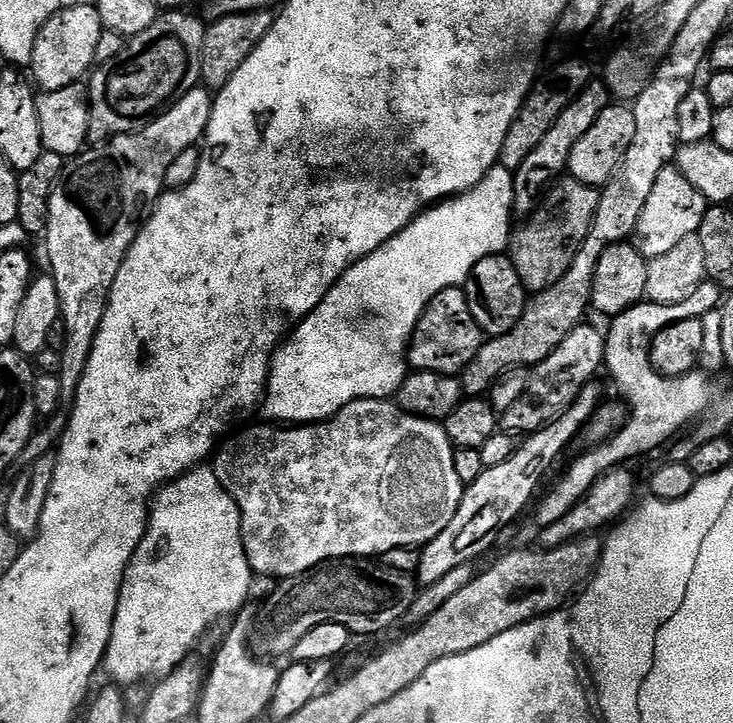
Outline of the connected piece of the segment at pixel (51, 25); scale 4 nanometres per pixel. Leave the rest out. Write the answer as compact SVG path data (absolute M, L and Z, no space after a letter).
M81 2L78 6L64 8L51 16L40 27L40 33L34 42L30 76L35 87L53 92L62 90L62 86L81 83L97 63L98 38L102 38L104 30L102 18L92 2Z

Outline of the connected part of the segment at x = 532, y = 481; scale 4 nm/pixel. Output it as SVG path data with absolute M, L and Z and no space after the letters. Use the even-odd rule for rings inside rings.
M599 383L586 385L576 396L576 401L556 420L552 420L545 428L525 435L519 441L517 450L502 462L502 466L486 468L473 484L467 485L464 497L458 506L458 514L450 518L450 526L438 534L429 544L419 549L420 564L415 575L421 585L433 584L450 574L450 570L458 570L458 566L472 564L475 556L480 556L484 548L480 543L487 536L495 534L499 528L507 526L524 512L528 503L533 503L537 495L536 487L544 480L544 475L552 468L552 463L568 448L568 443L576 435L585 431L588 419L596 413L602 403ZM532 495L533 500L532 500ZM532 500L532 501L531 501Z

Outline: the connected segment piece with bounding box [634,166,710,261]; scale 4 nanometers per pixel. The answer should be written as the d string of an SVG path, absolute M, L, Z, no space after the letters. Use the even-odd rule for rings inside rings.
M665 166L662 174L658 174L658 182L654 182L654 190L650 190L650 198L646 198L646 206L638 218L638 226L634 233L636 249L647 261L674 250L682 238L690 238L699 233L702 218L708 213L710 202L675 166Z

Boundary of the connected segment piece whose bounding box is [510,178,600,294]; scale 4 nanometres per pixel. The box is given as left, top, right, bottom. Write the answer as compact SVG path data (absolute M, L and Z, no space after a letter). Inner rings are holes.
M565 179L565 184L557 183L551 189L550 195L558 198L558 202L564 208L564 214L558 222L554 222L552 226L548 226L546 230L538 228L538 214L535 212L523 221L524 225L517 227L510 237L510 259L514 262L514 270L518 270L518 278L522 278L525 289L529 293L535 294L546 290L550 286L554 286L554 282L558 282L572 268L574 258L578 254L578 250L582 246L582 242L588 236L588 231L592 225L592 220L596 216L598 210L598 202L600 201L600 192L595 188L590 188L586 184L579 184L577 180Z

